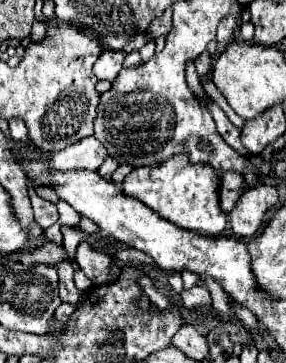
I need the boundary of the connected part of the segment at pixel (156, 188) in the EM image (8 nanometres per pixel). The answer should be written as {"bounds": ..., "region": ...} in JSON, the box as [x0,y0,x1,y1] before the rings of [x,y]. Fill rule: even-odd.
{"bounds":[123,155,227,235],"region":[[[175,155],[167,159],[167,163],[133,169],[123,181],[123,191],[147,203],[163,219],[169,219],[181,229],[201,235],[221,235],[227,225],[227,215],[219,207],[219,185],[221,177],[213,167],[207,167],[205,163],[191,163],[187,155]]]}

